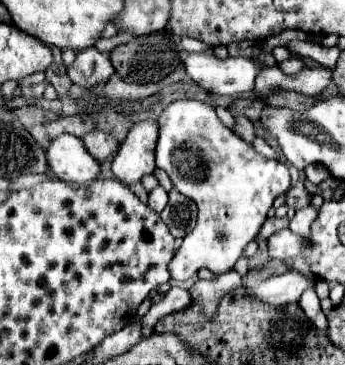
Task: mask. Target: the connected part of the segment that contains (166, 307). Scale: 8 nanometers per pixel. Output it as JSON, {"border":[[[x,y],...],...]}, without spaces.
{"border":[[[171,287],[165,297],[159,303],[153,303],[147,315],[141,319],[143,323],[143,337],[153,335],[153,325],[159,321],[159,317],[165,317],[169,313],[175,313],[177,309],[185,309],[191,303],[191,295],[187,289]]]}

